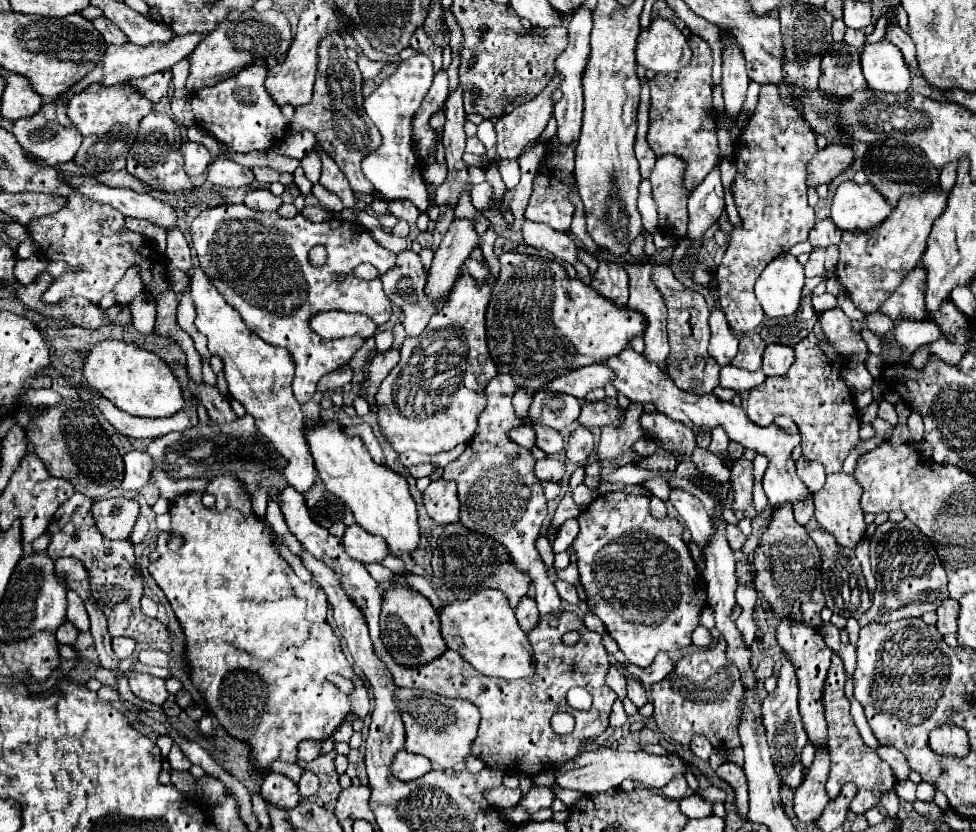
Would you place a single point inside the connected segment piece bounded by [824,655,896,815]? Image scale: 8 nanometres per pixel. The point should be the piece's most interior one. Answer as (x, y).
(853, 761)

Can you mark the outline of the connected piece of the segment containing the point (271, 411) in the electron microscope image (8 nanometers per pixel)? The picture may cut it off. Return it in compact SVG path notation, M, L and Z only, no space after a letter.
M194 269L192 273L192 299L196 305L196 321L200 333L208 337L208 349L212 355L222 357L224 361L224 377L228 381L230 395L240 401L248 415L256 419L258 431L270 439L272 447L286 459L284 477L290 487L298 493L306 493L316 483L316 469L310 455L310 449L304 441L304 417L300 411L300 403L294 399L292 393L292 379L294 379L294 359L292 355L282 349L274 347L256 333L252 333L236 309L232 309L224 297L218 293L216 287L208 281L202 269Z

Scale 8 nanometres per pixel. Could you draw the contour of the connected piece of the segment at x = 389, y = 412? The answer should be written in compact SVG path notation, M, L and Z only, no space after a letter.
M464 273L464 275L454 283L454 287L452 287L452 291L450 291L450 301L448 301L448 305L440 311L440 315L432 317L432 321L430 321L430 323L426 325L426 329L424 329L424 335L420 335L420 337L406 337L406 339L404 339L402 349L400 349L400 361L398 361L398 365L396 365L396 367L390 371L390 375L382 381L382 385L380 385L378 393L376 393L378 425L380 425L380 431L382 431L382 437L392 445L392 449L394 449L396 453L404 453L404 451L414 449L414 451L418 451L418 453L434 455L434 453L440 453L440 451L450 451L452 447L462 445L462 443L468 443L468 441L472 439L472 433L474 433L474 429L476 429L476 419L478 419L478 415L482 413L482 409L486 407L486 393L484 393L484 389L486 389L486 385L490 383L490 379L496 377L496 365L494 365L494 361L490 359L490 353L488 353L486 327L484 327L484 311L486 311L486 305L488 305L488 301L490 301L490 291L492 291L492 285L482 285L482 287L478 287L478 285L474 283L474 279Z

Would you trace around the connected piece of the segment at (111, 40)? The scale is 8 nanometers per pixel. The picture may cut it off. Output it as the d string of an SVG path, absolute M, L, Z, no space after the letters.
M98 17L98 19L94 19L92 21L94 25L96 25L96 29L100 31L100 35L104 37L104 41L108 43L108 45L124 45L124 43L128 43L128 37L108 19L108 17Z

